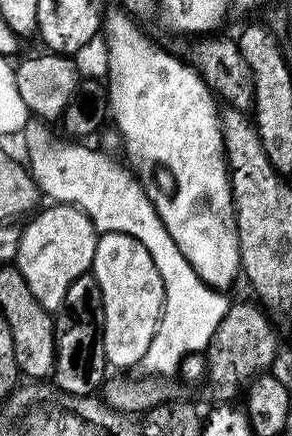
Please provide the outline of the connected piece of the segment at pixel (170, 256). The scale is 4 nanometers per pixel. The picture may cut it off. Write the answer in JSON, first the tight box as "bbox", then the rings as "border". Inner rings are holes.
{"bbox":[20,117,229,376],"border":[[[30,117],[20,137],[24,139],[29,173],[35,179],[39,192],[51,202],[73,204],[91,219],[96,231],[120,233],[138,239],[150,252],[154,265],[162,276],[164,289],[163,315],[156,328],[154,339],[150,341],[140,367],[148,375],[175,376],[180,363],[191,353],[203,352],[217,330],[218,323],[228,313],[229,298],[223,292],[207,286],[178,245],[166,231],[157,214],[151,196],[130,175],[129,171],[116,163],[108,154],[92,149],[84,143],[56,143],[50,135],[49,126],[39,118]]]}

